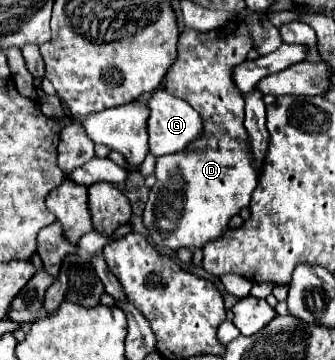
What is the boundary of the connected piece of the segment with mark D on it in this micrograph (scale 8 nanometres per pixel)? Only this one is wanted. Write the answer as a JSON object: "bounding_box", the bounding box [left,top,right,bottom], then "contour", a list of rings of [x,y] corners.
{"bounding_box":[144,21,258,251],"contour":[[[232,21],[226,27],[214,29],[214,31],[208,31],[208,33],[198,33],[198,31],[192,31],[188,27],[182,29],[182,35],[178,39],[178,57],[176,57],[174,65],[166,73],[166,91],[170,95],[176,95],[176,97],[188,101],[202,115],[204,135],[196,143],[190,143],[188,151],[182,151],[180,155],[172,155],[172,157],[170,155],[158,157],[158,161],[156,161],[156,185],[150,189],[150,199],[148,199],[146,209],[144,209],[144,225],[148,229],[148,239],[152,241],[152,245],[158,245],[158,247],[162,245],[162,247],[166,247],[170,251],[178,251],[182,247],[186,247],[186,249],[202,249],[206,243],[220,239],[230,229],[230,225],[228,225],[230,219],[240,215],[240,211],[250,205],[250,195],[258,185],[258,175],[256,175],[256,171],[252,171],[252,165],[250,165],[252,155],[248,155],[248,135],[244,131],[244,97],[242,97],[240,91],[236,91],[236,85],[232,83],[232,67],[236,67],[236,63],[242,63],[250,49],[252,49],[252,39],[250,39],[250,33],[248,33],[248,27],[246,27],[244,21]]]}

